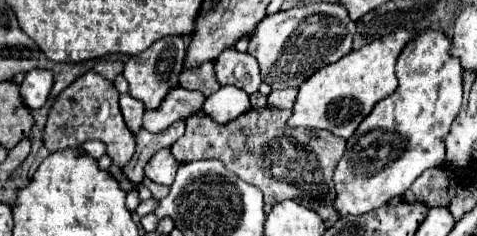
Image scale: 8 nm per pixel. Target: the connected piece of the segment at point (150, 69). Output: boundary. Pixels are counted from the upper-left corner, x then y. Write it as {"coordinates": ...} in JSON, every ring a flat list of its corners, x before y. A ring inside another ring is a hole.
{"coordinates":[[166,37,154,43,150,49,142,51,136,57,130,57,130,61,124,67,124,77,130,85,130,95,134,99,140,99,144,103,144,109,158,109,160,103,166,99,166,95,178,87,178,75,184,69,184,57,186,57,186,45,182,37]]}

